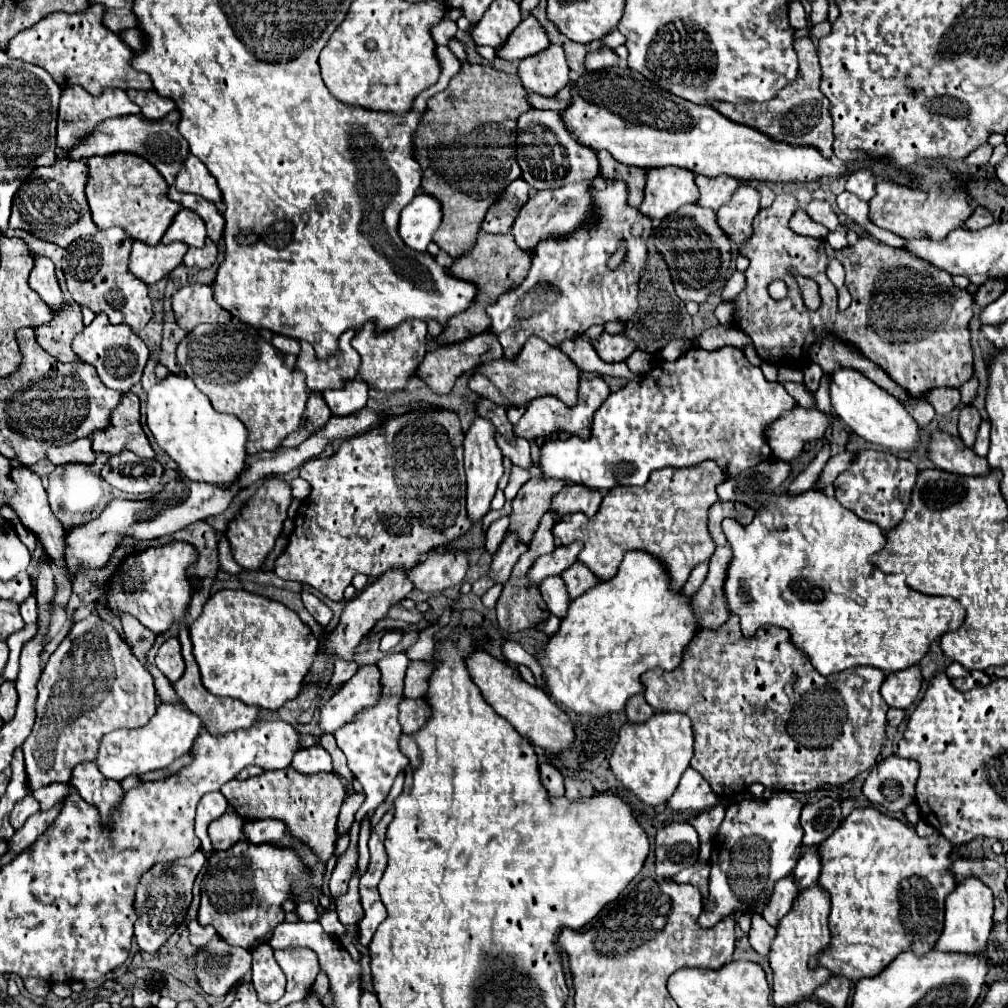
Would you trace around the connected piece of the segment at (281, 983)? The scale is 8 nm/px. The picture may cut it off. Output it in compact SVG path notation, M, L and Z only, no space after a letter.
M261 944L252 951L252 982L259 1000L275 1002L285 994L285 974L273 958L273 948Z

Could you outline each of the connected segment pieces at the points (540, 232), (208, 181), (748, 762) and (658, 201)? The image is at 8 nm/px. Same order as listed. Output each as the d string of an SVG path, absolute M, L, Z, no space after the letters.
M581 182L581 184L567 184L565 188L559 190L539 190L535 194L529 196L529 200L521 206L521 212L517 214L517 220L513 222L513 238L515 244L533 254L537 244L541 240L547 238L555 238L561 240L565 236L569 236L569 232L581 228L581 224L593 224L593 220L597 220L597 212L591 212L591 194L589 194L591 182Z
M193 154L187 156L183 168L179 170L175 186L181 192L191 192L191 194L203 196L209 202L215 202L215 204L221 202L221 192L219 192L217 180L213 180L213 176L205 168L205 164L201 164L201 160L197 160Z
M729 616L729 620L725 624L721 624L719 628L703 628L699 630L699 634L691 640L691 652L685 654L683 664L673 670L673 672L665 672L661 668L649 670L641 676L641 682L645 684L645 700L657 710L657 712L683 712L691 718L693 722L693 732L695 732L695 756L691 760L691 768L695 768L713 788L713 792L719 798L729 798L737 792L743 792L745 788L749 788L751 784L759 782L765 788L773 788L773 790L785 790L785 792L811 792L817 790L819 786L843 786L847 782L851 782L857 774L871 770L879 756L881 756L881 748L885 742L885 714L889 710L889 706L885 704L885 700L879 694L879 688L885 680L885 674L877 668L871 666L857 666L833 676L821 676L815 668L811 668L809 658L797 648L793 646L789 632L781 630L781 628L759 628L751 638L743 636L739 630L739 620L737 616Z
M649 168L639 212L651 220L663 220L677 208L697 200L699 190L693 172L681 168Z

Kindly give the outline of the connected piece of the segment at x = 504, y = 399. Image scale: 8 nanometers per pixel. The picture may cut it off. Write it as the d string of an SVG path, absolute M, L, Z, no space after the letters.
M531 336L515 360L495 360L489 364L481 364L469 378L469 388L479 396L485 396L497 404L521 406L537 396L557 396L565 404L575 404L577 400L577 382L579 382L579 368L555 346L547 344L545 340Z

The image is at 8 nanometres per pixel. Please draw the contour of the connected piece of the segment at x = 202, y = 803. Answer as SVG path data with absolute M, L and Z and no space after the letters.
M209 792L199 800L197 816L195 816L195 834L201 840L201 848L205 852L212 852L213 847L208 836L208 826L211 820L223 816L227 810L227 800L221 792Z

